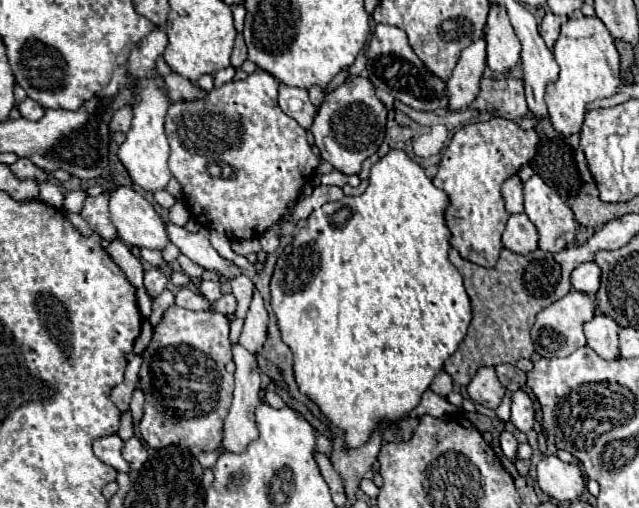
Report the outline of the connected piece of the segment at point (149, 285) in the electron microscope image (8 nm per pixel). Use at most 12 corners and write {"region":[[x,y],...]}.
{"region":[[160,269],[144,273],[144,289],[150,299],[166,289],[166,275]]}

